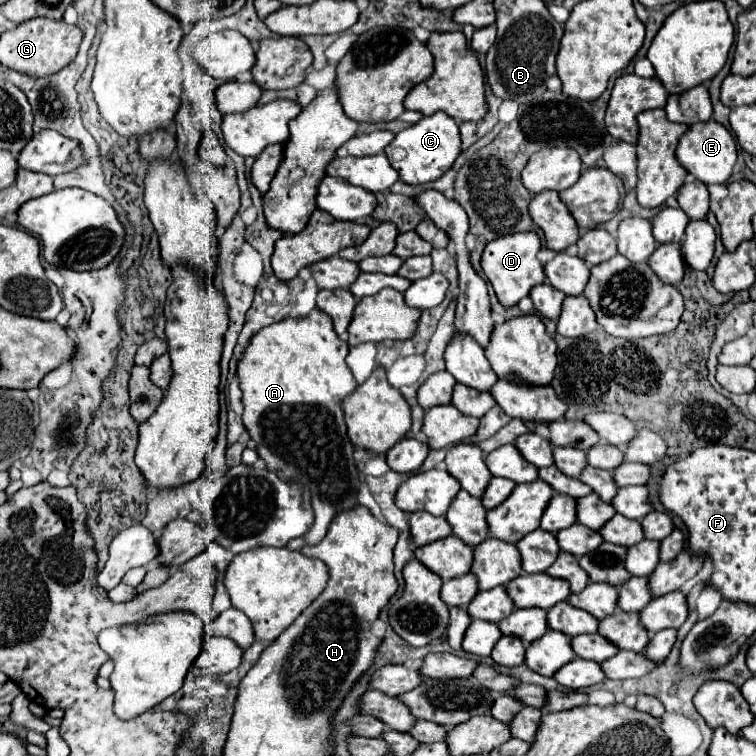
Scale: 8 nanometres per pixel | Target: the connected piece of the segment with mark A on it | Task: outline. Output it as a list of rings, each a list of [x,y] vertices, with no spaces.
[[[312,309],[306,317],[282,319],[280,323],[272,323],[260,329],[246,349],[246,357],[238,365],[238,379],[242,389],[244,413],[242,421],[250,433],[250,439],[256,443],[258,455],[266,461],[270,471],[278,471],[286,479],[298,479],[312,493],[312,509],[314,509],[314,525],[312,529],[292,539],[286,547],[300,551],[304,545],[320,543],[328,531],[330,521],[342,509],[352,509],[358,505],[356,491],[360,485],[360,473],[354,463],[354,445],[346,435],[346,423],[342,413],[342,399],[352,393],[358,383],[352,371],[346,365],[348,343],[338,339],[332,329],[332,319],[320,311]]]

